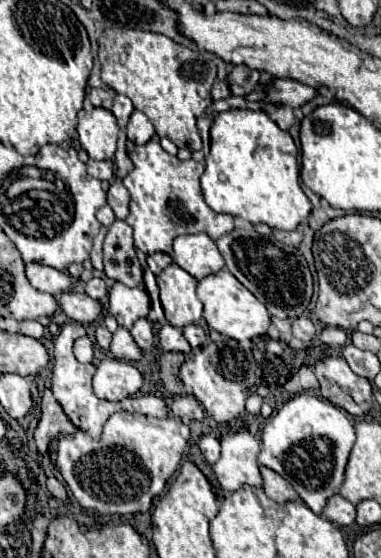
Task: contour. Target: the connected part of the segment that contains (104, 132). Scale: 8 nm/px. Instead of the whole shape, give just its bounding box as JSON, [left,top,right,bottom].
[77,108,119,160]

